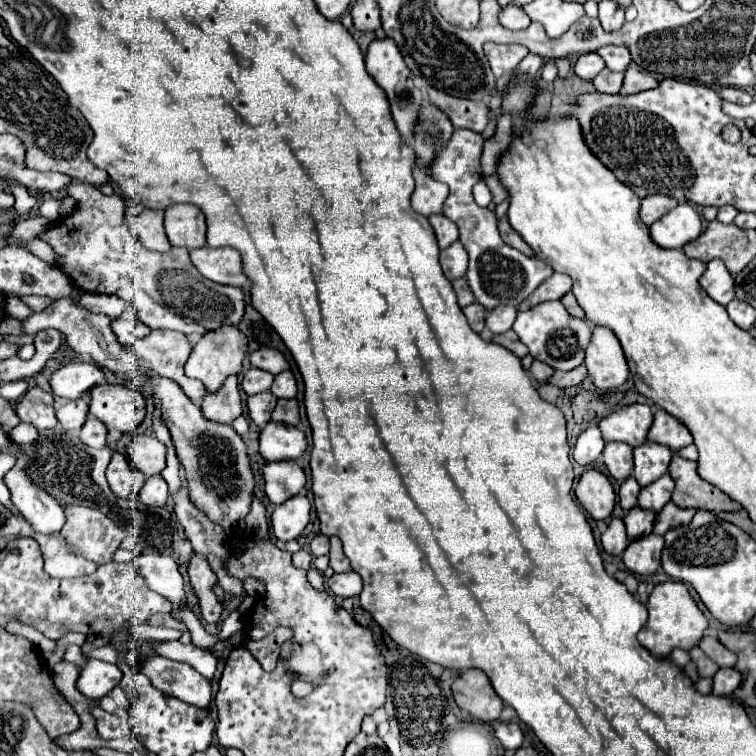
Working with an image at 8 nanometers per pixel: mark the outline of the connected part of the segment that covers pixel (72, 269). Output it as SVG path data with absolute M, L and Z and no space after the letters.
M71 183L67 187L67 193L79 203L77 211L71 217L65 217L67 221L71 219L75 227L71 225L71 229L63 229L63 223L55 223L55 227L41 235L41 239L47 241L61 255L61 269L73 275L73 279L77 281L75 285L79 285L83 291L123 297L125 303L135 305L139 319L143 319L147 327L175 329L187 333L189 337L201 337L207 331L215 331L223 325L237 325L241 321L245 313L243 291L239 287L219 285L203 279L201 273L193 267L187 249L173 247L169 253L155 253L145 249L141 241L137 241L137 237L129 231L129 227L125 227L125 199L121 195L103 195L95 185L85 183Z

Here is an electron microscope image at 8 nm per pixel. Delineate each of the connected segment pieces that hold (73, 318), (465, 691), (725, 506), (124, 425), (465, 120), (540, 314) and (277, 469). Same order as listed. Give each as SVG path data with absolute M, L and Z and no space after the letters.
M73 285L71 289L71 295L65 297L65 299L57 299L53 305L49 305L45 311L41 313L31 313L21 325L23 325L23 333L25 335L35 335L37 331L41 329L47 329L47 327L53 327L53 329L59 329L65 339L67 339L67 345L75 351L75 353L81 353L81 355L91 355L95 363L99 363L101 367L109 367L113 373L115 373L115 353L123 353L123 345L117 341L117 337L113 335L111 331L111 319L103 313L89 313L85 307L77 305L75 303L75 297L81 295L81 291Z
M467 669L459 675L453 683L453 697L461 709L485 723L499 719L503 709L501 697L497 697L487 675L479 669Z
M675 455L669 465L669 475L675 481L673 503L677 503L677 507L681 509L687 509L687 507L707 509L707 511L739 511L741 509L737 501L733 501L721 489L703 481L697 475L695 461Z
M103 383L91 389L89 413L107 429L133 433L145 417L145 399L137 389L127 385Z
M429 89L429 101L449 115L453 127L465 127L475 133L481 133L487 127L487 113L489 113L487 101L457 99L437 89Z
M545 301L535 305L533 309L519 311L513 323L513 331L529 347L529 353L535 359L551 365L553 369L563 369L563 371L575 369L583 363L585 347L589 345L591 339L589 325L583 321L583 335L581 335L581 319L571 317L561 301Z
M275 461L267 463L263 469L265 477L265 493L271 503L281 505L293 495L297 495L305 483L305 471L295 461Z

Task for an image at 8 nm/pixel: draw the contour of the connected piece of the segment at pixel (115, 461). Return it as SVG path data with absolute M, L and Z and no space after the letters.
M121 453L113 455L107 467L107 483L117 497L133 499L133 495L138 493L145 482L144 475L131 466L131 463Z

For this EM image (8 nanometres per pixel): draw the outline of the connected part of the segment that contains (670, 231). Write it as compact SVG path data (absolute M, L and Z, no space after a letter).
M679 203L673 211L651 225L653 241L663 249L683 247L701 235L701 215L689 203Z

